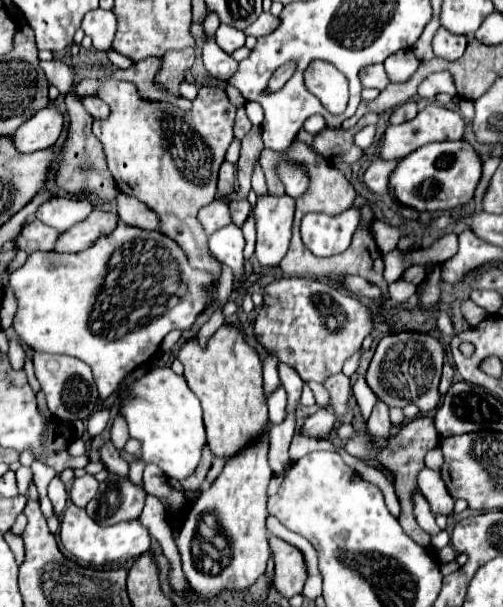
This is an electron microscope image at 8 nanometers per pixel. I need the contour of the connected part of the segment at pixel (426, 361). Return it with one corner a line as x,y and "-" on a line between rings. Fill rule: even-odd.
417,330
389,332
379,340
365,378
369,388
387,406
405,408
407,404
415,404
427,414
427,410
433,410
439,404
439,378
443,360
445,348
435,336

